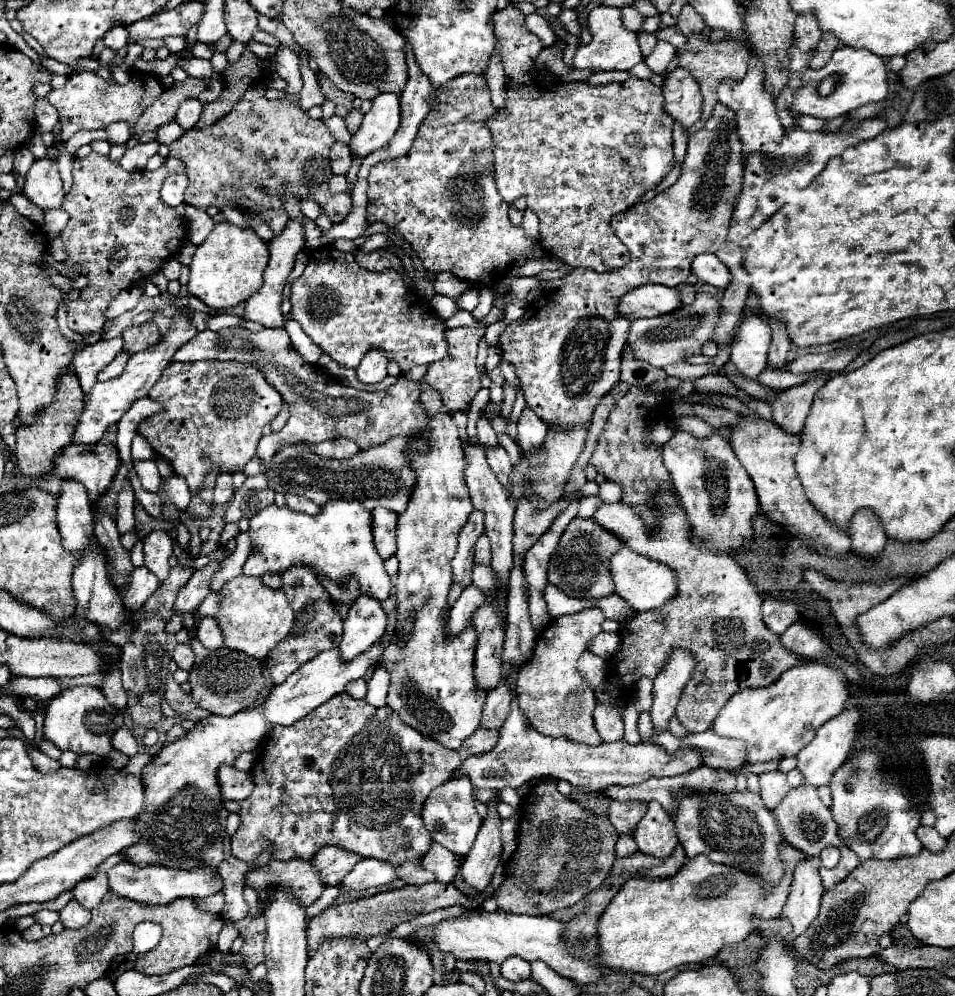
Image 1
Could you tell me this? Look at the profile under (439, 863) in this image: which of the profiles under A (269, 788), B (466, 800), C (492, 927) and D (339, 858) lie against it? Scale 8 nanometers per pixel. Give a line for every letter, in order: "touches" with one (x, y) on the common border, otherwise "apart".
A: touches (424, 866)
B: touches (448, 848)
C: apart
D: apart

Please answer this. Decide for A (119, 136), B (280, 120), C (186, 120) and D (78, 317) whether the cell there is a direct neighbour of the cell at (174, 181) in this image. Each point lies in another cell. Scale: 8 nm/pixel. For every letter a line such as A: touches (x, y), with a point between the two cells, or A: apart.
A: apart
B: touches (187, 184)
C: apart
D: touches (161, 187)

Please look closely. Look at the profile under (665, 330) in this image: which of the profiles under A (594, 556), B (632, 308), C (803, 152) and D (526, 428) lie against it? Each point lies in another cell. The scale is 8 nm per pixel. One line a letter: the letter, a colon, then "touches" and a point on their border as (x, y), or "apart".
A: apart
B: touches (656, 316)
C: touches (718, 322)
D: apart

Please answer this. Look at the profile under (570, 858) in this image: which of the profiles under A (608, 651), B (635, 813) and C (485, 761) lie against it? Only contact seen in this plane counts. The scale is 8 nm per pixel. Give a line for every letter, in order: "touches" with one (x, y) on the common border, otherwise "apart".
A: apart
B: touches (613, 825)
C: touches (543, 779)

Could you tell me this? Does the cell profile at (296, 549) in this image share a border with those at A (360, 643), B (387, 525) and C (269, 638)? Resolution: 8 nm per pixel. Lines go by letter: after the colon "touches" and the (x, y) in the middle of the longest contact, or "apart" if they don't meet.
A: touches (371, 597)
B: touches (372, 538)
C: touches (250, 576)

